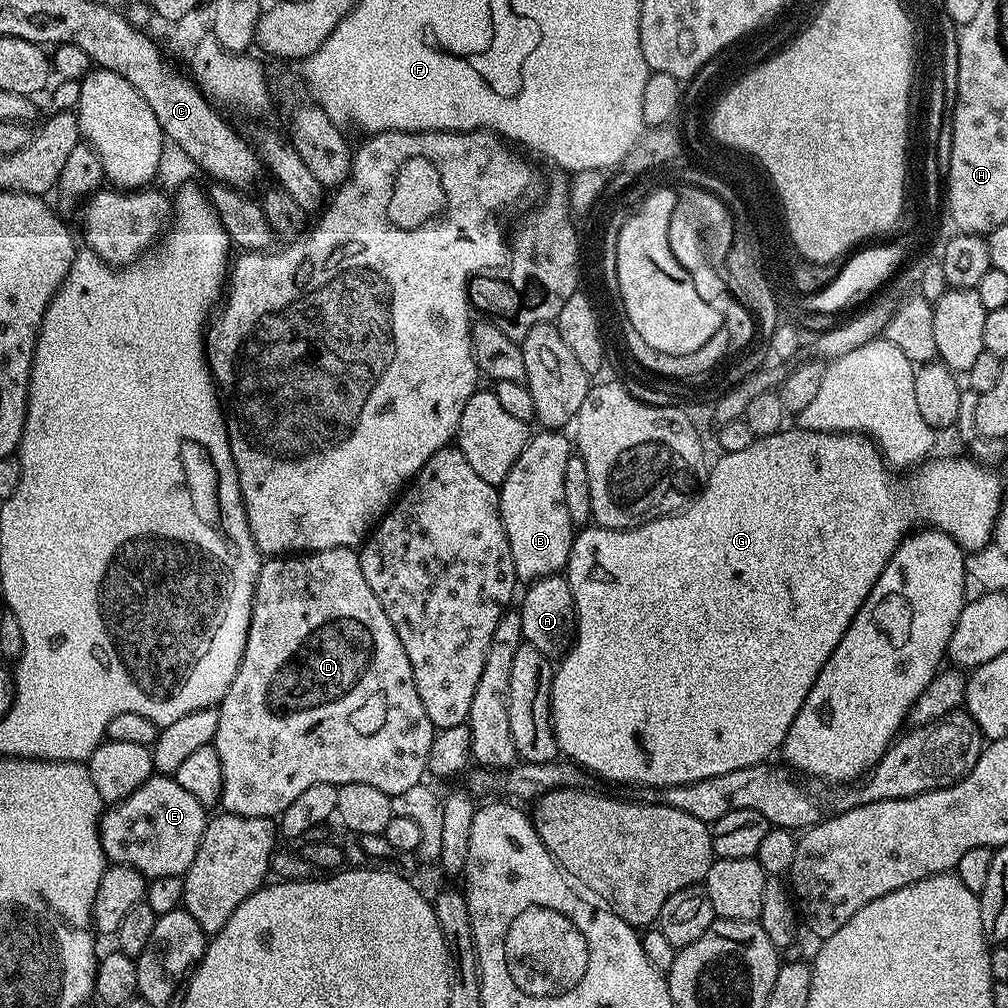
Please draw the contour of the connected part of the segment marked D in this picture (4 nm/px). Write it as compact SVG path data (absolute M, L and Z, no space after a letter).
M331 548L311 554L292 554L287 558L268 558L261 563L256 579L256 593L252 599L246 650L242 654L238 674L234 674L234 682L230 682L230 690L226 690L218 707L220 717L214 747L218 750L218 758L222 758L224 781L219 807L224 812L233 812L246 818L279 818L286 806L298 798L298 794L319 784L339 786L350 782L366 782L366 786L378 786L378 790L392 797L421 783L428 771L427 756L430 754L434 729L430 718L426 718L422 698L418 698L418 686L414 686L414 674L410 670L410 658L406 658L406 650L402 650L402 642L390 618L386 618L382 602L374 598L374 590L370 590L362 575L359 551L350 548Z

